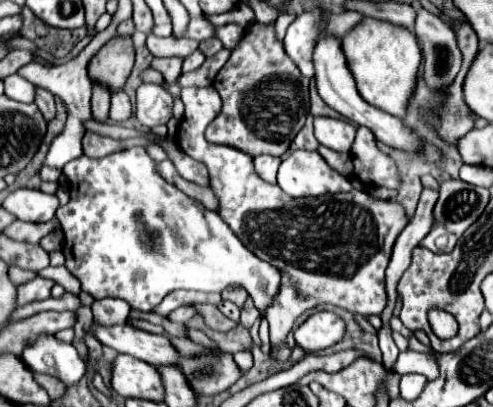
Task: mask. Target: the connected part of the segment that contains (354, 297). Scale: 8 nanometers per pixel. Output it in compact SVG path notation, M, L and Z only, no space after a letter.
M185 87L181 91L185 115L177 131L179 147L201 161L209 169L211 189L221 205L221 219L241 239L241 243L253 251L259 259L275 265L283 275L289 275L291 285L285 287L285 297L275 297L271 309L267 309L271 359L285 363L291 347L287 345L287 333L301 313L319 305L337 305L361 315L381 315L385 309L385 269L391 257L395 237L409 223L403 205L397 201L375 199L365 191L349 191L307 199L293 199L279 189L263 181L255 169L253 159L227 145L211 145L203 133L219 115L221 97L209 87Z

